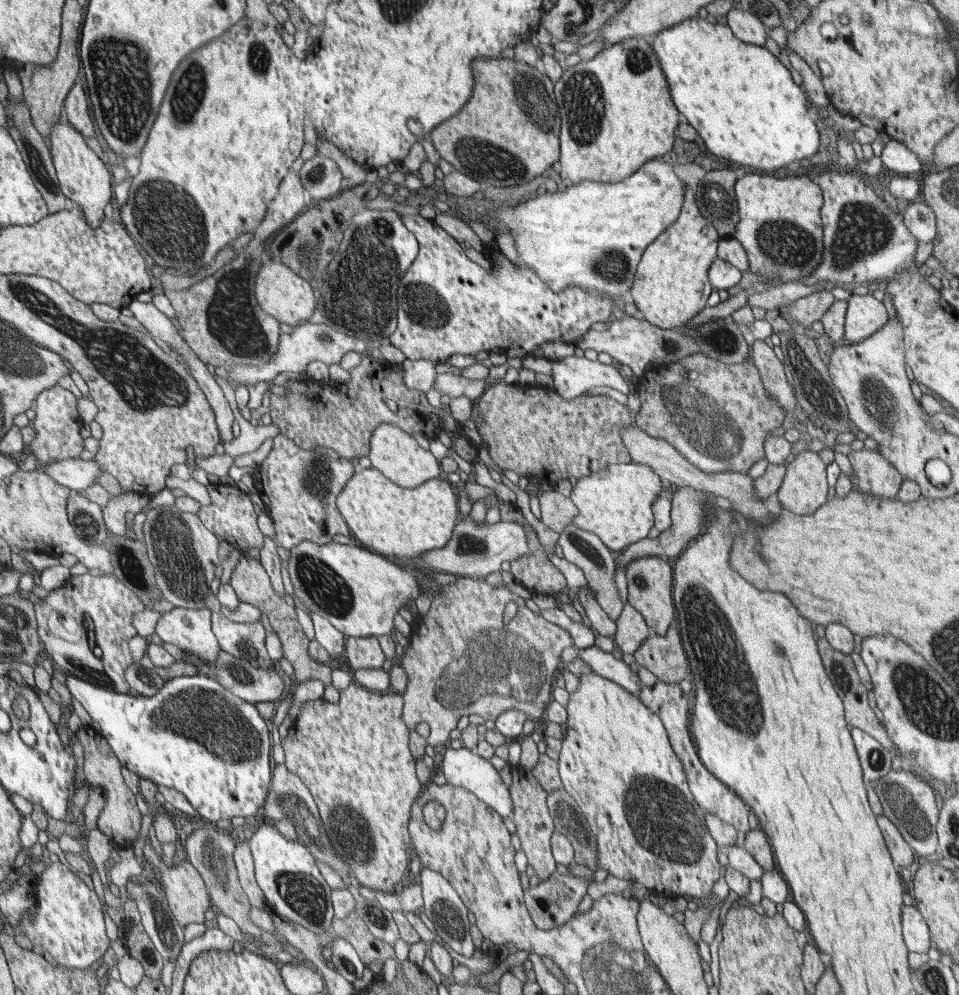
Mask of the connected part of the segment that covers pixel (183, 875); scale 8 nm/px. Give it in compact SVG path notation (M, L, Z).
M149 835L145 837L145 846L143 853L147 861L154 865L155 870L158 873L159 884L164 888L166 901L176 921L180 924L180 927L184 930L184 927L188 924L196 923L200 925L206 923L205 914L210 907L214 907L207 886L203 881L201 874L197 871L197 868L193 866L190 861L186 859L184 863L177 866L168 867L159 856L153 846Z

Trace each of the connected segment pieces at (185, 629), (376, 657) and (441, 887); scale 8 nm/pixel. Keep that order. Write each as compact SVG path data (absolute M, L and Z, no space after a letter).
M176 607L172 611L162 613L155 633L164 642L170 642L185 652L195 654L199 660L215 662L219 658L221 648L211 629L213 613L209 608Z
M375 636L347 637L345 642L346 658L354 670L361 668L381 669L387 656Z
M422 867L420 878L423 911L436 928L436 934L456 953L466 958L472 957L476 948L470 936L469 911L466 909L466 905L462 902L459 894L447 878L429 868Z

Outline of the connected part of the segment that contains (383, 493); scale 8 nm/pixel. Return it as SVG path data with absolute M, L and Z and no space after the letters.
M366 468L346 483L337 502L359 545L384 557L396 556L398 560L417 559L429 550L445 547L457 526L456 494L442 478L428 480L420 487L402 488L380 470Z

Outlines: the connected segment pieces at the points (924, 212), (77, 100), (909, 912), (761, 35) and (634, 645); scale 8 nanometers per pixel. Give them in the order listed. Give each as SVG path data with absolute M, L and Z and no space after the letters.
M925 202L910 203L903 214L906 230L919 242L930 242L936 238L936 214Z
M78 81L76 87L70 89L69 96L65 100L64 117L86 138L94 137L97 133L95 122L88 113L88 98L86 98L84 86L80 82Z
M903 905L901 926L904 943L909 952L928 953L931 943L929 929L914 905Z
M735 5L726 16L728 28L740 40L762 47L765 46L768 29L754 14L742 10Z
M628 603L624 605L616 624L614 642L626 654L636 652L643 640L652 634L642 614Z

